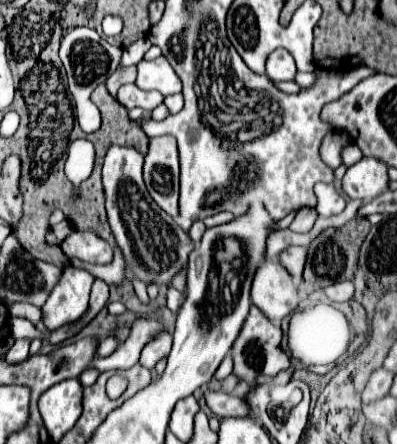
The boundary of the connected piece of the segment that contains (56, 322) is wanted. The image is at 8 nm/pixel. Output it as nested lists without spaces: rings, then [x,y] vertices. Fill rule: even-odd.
[[[70,264],[62,270],[60,282],[54,286],[42,306],[42,322],[48,332],[76,322],[88,310],[92,282],[94,276],[84,268]]]

